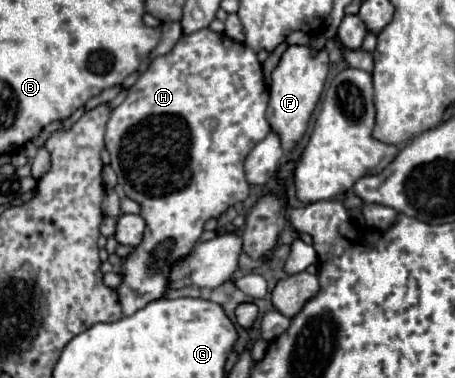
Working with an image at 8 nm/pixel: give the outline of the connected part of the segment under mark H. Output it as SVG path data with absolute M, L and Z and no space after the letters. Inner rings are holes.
M204 28L182 36L168 54L154 58L148 70L128 90L126 100L112 110L106 126L106 150L112 158L110 166L126 196L142 206L140 216L146 220L142 244L134 248L120 268L124 282L116 292L124 316L138 312L152 300L164 298L170 266L194 250L204 222L218 218L230 206L248 198L250 184L244 178L244 160L248 152L270 134L264 116L266 106L268 88L256 52L242 42L230 40L226 34ZM210 120L216 120L216 126L212 126Z

